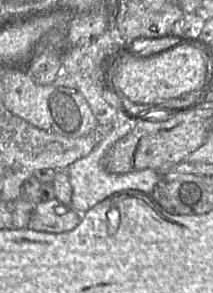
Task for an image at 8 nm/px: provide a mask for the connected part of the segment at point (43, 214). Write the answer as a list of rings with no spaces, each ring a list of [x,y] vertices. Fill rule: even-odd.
[[[55,198],[35,205],[28,228],[35,231],[62,233],[73,230],[81,219],[81,213]]]

